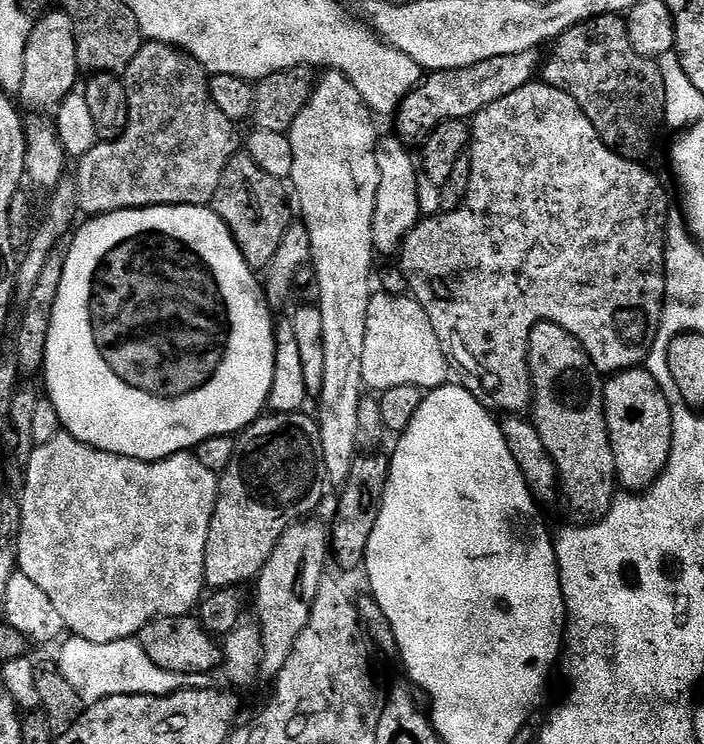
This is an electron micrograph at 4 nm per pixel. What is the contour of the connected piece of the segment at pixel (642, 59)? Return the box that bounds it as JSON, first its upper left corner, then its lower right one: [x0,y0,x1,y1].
[542,15,666,162]

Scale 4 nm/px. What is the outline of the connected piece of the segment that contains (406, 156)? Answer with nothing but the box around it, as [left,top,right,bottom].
[372,135,422,256]

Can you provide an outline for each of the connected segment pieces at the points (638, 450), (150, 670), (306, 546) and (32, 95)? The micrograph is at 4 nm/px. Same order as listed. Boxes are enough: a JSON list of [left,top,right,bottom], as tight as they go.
[[604,367,672,490],[59,636,206,705],[254,518,330,678],[19,10,82,114]]

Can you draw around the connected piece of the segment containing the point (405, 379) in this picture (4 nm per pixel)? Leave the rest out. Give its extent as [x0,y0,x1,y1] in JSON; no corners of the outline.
[362,295,450,393]

